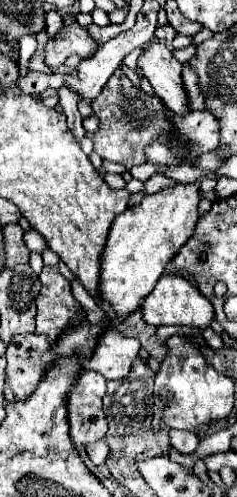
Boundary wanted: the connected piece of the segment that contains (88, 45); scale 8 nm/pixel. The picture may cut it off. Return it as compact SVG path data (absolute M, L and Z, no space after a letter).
M80 24L64 26L56 40L48 40L46 48L46 64L60 66L70 54L78 54L80 58L88 58L96 50L96 42L90 38L88 30L80 28Z

